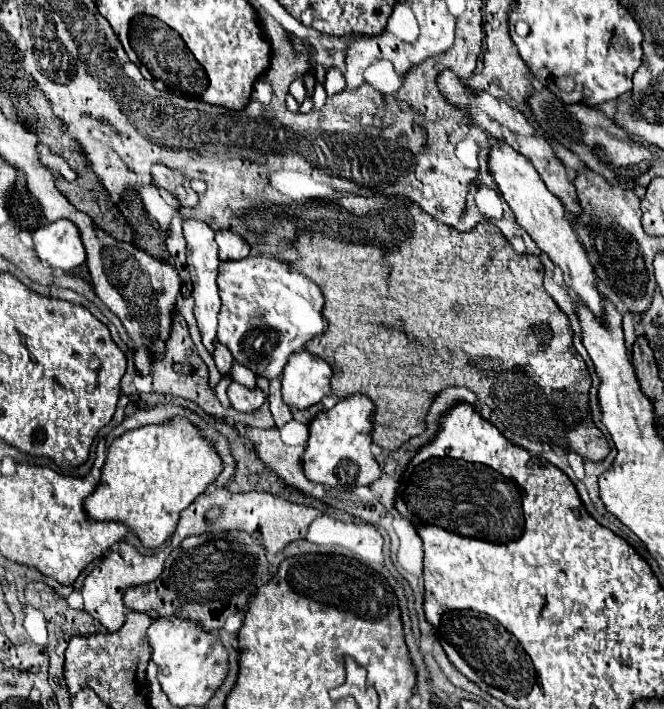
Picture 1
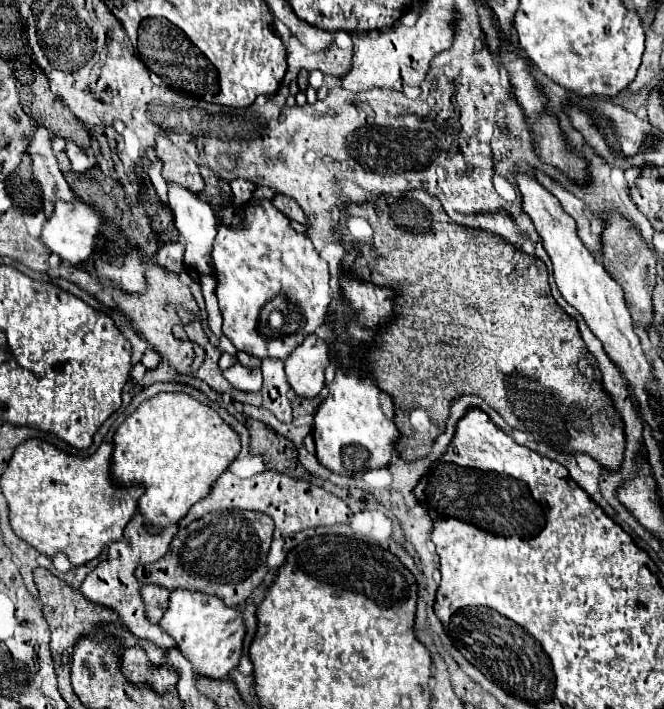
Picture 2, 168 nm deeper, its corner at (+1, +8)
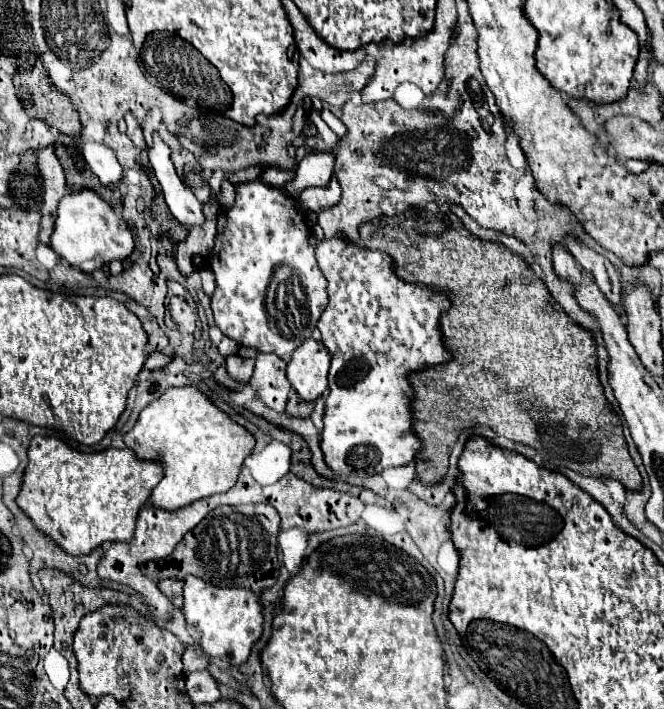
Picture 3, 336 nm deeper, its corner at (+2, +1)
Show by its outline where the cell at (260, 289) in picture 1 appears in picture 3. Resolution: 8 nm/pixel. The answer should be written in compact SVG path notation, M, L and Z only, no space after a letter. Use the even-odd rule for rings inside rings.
M260 180L238 184L234 206L218 214L218 234L210 254L210 268L216 274L216 292L212 296L216 326L224 336L258 352L274 352L280 358L290 358L290 354L312 336L328 304L328 282L320 272L314 246L308 244L308 226L302 208L280 188L266 186Z

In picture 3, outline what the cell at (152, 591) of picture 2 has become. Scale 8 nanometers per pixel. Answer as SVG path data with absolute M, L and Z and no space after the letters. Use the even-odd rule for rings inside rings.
M160 580L158 582L158 588L160 592L176 606L176 608L182 608L182 582L176 582L176 580Z

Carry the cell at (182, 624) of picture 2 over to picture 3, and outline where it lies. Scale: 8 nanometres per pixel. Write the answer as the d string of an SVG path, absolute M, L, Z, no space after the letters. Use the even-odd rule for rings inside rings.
M188 576L184 580L184 618L188 626L196 624L200 632L200 646L204 654L214 660L220 658L228 662L230 666L238 668L248 660L252 644L262 634L262 606L258 602L258 596L248 590L236 590L236 588L218 588L202 578Z

